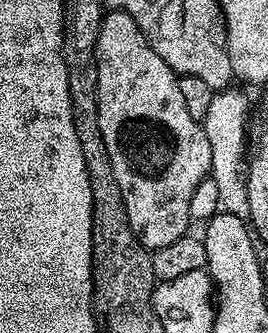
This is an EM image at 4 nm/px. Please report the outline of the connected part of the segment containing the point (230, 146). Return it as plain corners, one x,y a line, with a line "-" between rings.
228,87
216,92
213,103
209,103
209,115
205,115
202,127
209,139
211,152
210,184
215,184
218,208
229,215
249,218
249,195
247,194
247,170
245,154
249,149
249,109
247,97
236,87

